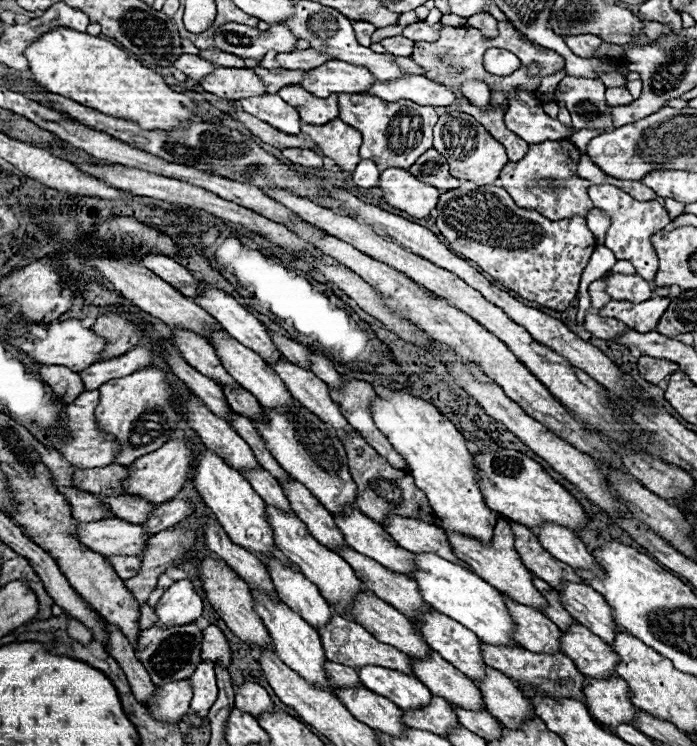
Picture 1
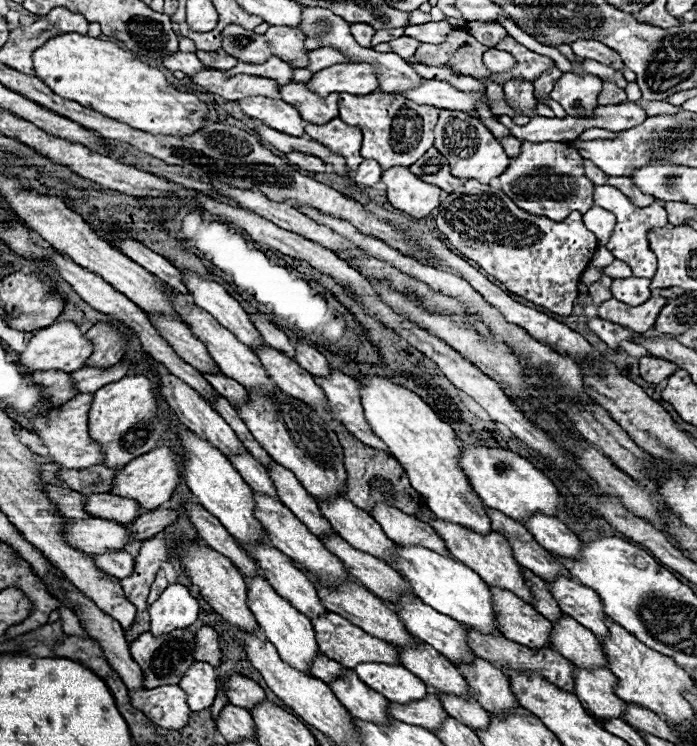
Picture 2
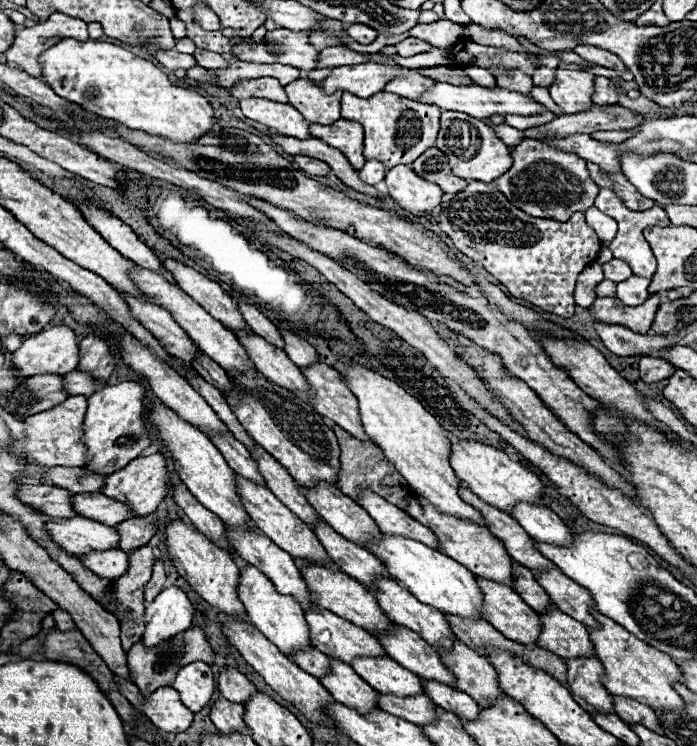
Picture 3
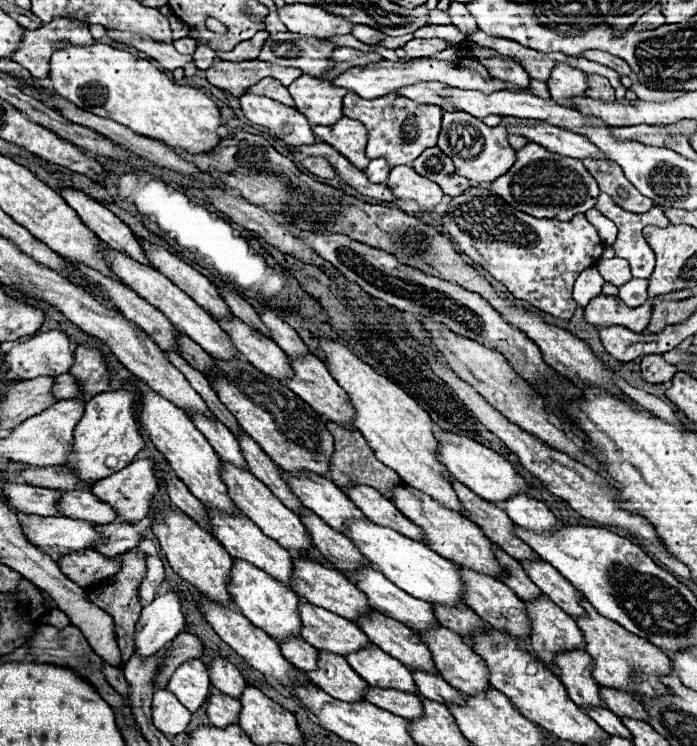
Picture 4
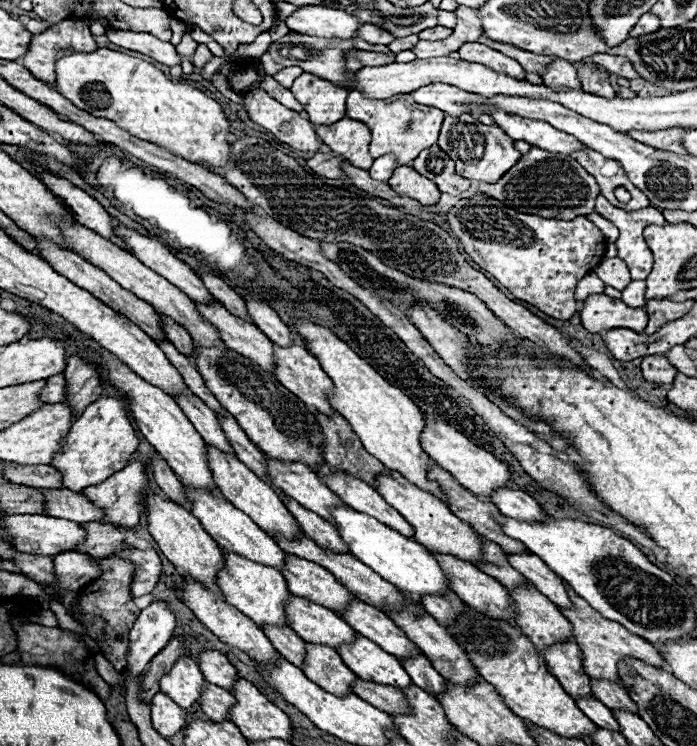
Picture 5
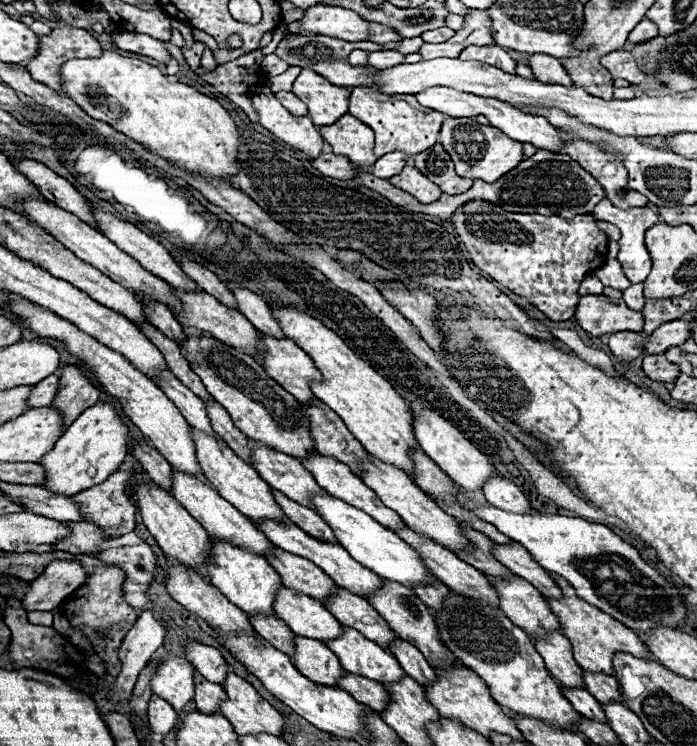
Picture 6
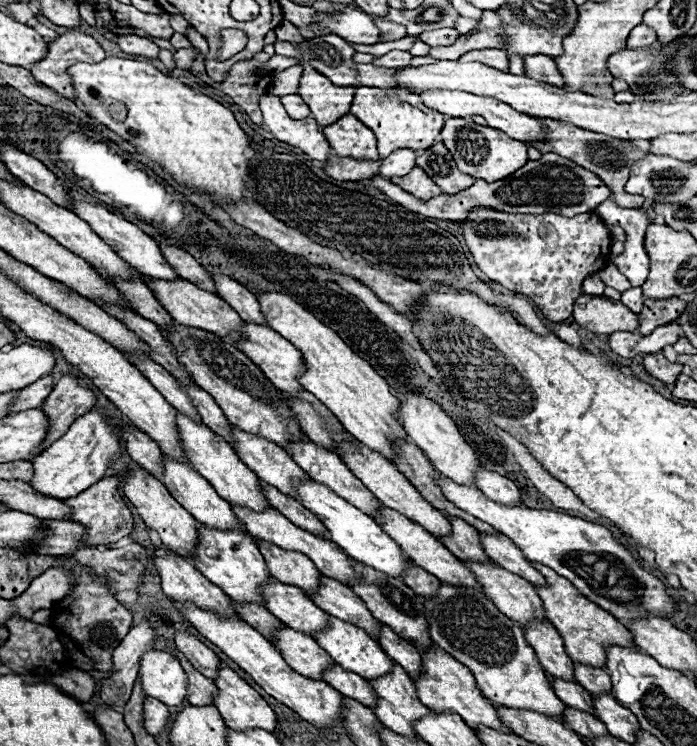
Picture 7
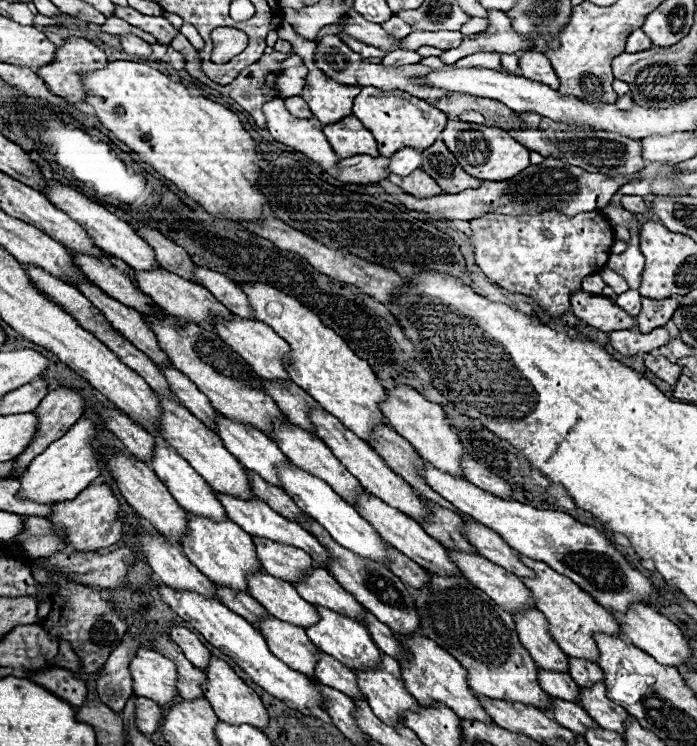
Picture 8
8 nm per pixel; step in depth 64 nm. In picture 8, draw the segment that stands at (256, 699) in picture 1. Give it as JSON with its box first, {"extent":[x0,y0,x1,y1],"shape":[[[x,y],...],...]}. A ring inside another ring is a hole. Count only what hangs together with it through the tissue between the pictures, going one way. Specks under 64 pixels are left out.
{"extent":[170,626,212,672],"shape":[[[172,626],[172,630],[170,630],[170,638],[182,648],[184,656],[186,656],[196,668],[202,668],[202,672],[206,672],[204,668],[208,668],[212,654],[210,654],[210,650],[198,640],[196,634],[192,634],[188,628]]]}

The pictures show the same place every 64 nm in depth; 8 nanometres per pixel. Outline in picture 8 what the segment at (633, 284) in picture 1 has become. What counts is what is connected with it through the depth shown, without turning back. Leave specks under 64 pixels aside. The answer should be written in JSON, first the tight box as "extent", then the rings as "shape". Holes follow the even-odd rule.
{"extent":[616,290,642,316],"shape":[[[628,290],[616,298],[616,304],[620,304],[620,308],[628,310],[630,316],[636,316],[642,306],[642,296],[638,290]]]}

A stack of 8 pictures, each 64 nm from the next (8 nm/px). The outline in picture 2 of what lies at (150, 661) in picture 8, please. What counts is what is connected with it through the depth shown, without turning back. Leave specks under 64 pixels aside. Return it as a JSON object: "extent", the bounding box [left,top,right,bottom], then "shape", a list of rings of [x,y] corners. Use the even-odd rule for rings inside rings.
{"extent":[180,662,216,712],"shape":[[[196,662],[184,678],[180,686],[188,692],[188,704],[192,712],[200,712],[210,708],[216,698],[216,670],[208,662]]]}

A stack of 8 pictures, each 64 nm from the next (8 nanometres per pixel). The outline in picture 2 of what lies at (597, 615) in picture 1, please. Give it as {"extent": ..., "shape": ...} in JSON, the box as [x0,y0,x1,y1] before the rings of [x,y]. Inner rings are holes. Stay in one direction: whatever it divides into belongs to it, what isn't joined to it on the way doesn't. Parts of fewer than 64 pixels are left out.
{"extent":[548,576,608,636],"shape":[[[558,576],[558,580],[550,582],[548,586],[564,614],[592,630],[596,636],[608,636],[604,606],[600,602],[600,596],[596,596],[592,588],[572,582],[564,576]]]}

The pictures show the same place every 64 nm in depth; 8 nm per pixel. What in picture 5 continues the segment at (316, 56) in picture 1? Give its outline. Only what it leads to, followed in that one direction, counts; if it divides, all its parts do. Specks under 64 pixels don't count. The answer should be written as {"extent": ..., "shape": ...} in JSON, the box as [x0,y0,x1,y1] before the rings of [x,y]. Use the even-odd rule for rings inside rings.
{"extent":[342,50,396,66],"shape":[[[348,50],[342,54],[344,58],[358,58],[362,62],[362,66],[384,66],[384,64],[390,64],[396,60],[396,56],[386,56],[386,54],[380,54],[380,52],[366,52],[366,50]]]}

